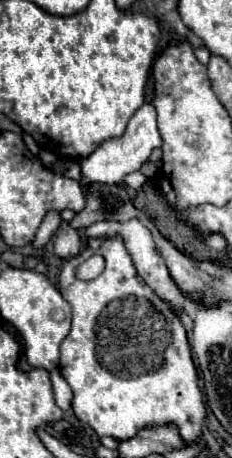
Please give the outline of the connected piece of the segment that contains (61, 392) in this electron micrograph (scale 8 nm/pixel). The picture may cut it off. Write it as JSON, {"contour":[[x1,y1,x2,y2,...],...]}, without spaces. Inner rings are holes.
{"contour":[[53,369,51,371,51,383,53,383,53,391,55,391,55,403,67,411,71,407,71,399,73,399,73,393,71,393,71,387,67,385,67,381,63,379,63,375]]}

